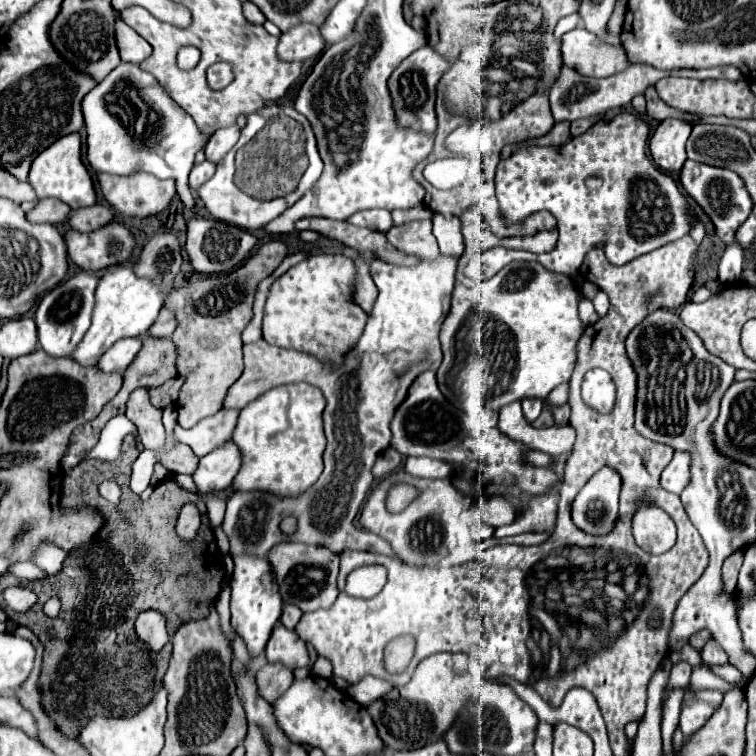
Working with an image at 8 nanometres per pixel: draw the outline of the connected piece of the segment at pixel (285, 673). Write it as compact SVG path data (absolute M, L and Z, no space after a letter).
M264 664L256 672L258 694L270 704L276 698L280 698L286 692L286 688L290 688L290 684L292 684L292 670L282 664Z

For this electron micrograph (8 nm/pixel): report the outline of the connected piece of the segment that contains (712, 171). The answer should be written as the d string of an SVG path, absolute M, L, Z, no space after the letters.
M686 160L684 168L680 172L680 182L682 182L682 188L710 216L710 220L714 224L714 230L716 230L716 236L726 244L726 252L724 252L722 262L720 262L720 282L722 284L738 282L740 276L742 276L742 264L744 264L742 252L744 252L744 248L738 244L736 232L742 226L742 222L750 216L752 206L754 206L754 202L752 202L752 198L750 198L750 194L746 190L744 180L736 172L732 172L728 168L716 168L716 166Z

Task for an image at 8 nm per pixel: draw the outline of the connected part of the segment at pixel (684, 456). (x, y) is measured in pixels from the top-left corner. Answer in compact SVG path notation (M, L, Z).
M676 452L661 474L662 488L674 494L682 494L682 490L690 484L690 462L692 462L690 452Z

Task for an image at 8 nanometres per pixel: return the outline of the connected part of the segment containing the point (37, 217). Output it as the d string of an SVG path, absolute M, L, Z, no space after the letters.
M44 198L44 200L38 200L38 204L30 212L26 212L26 220L34 224L42 224L42 222L60 224L66 220L68 212L70 212L70 206L64 204L62 200Z

